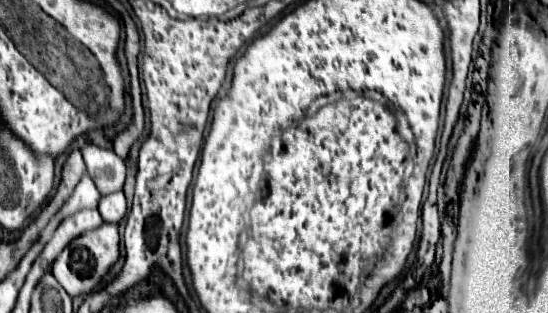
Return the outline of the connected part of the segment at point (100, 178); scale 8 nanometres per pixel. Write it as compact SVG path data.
M87 142L81 152L87 164L87 172L91 174L101 194L111 194L123 188L125 162L115 154L115 150L107 150Z

